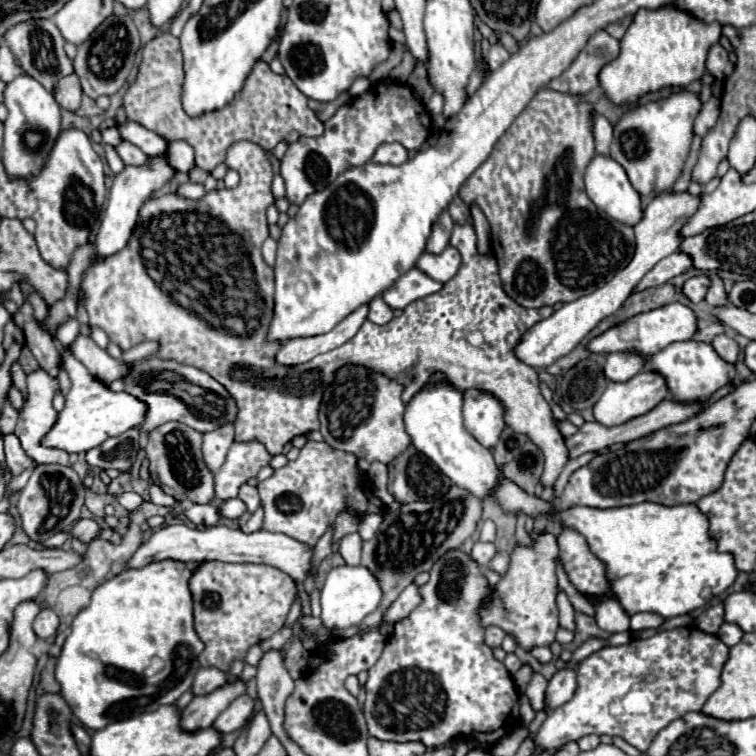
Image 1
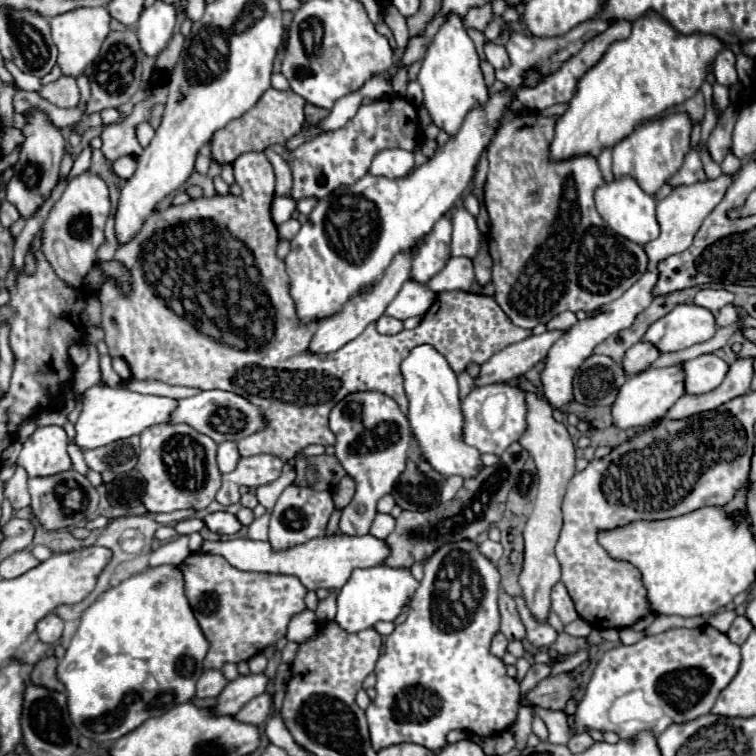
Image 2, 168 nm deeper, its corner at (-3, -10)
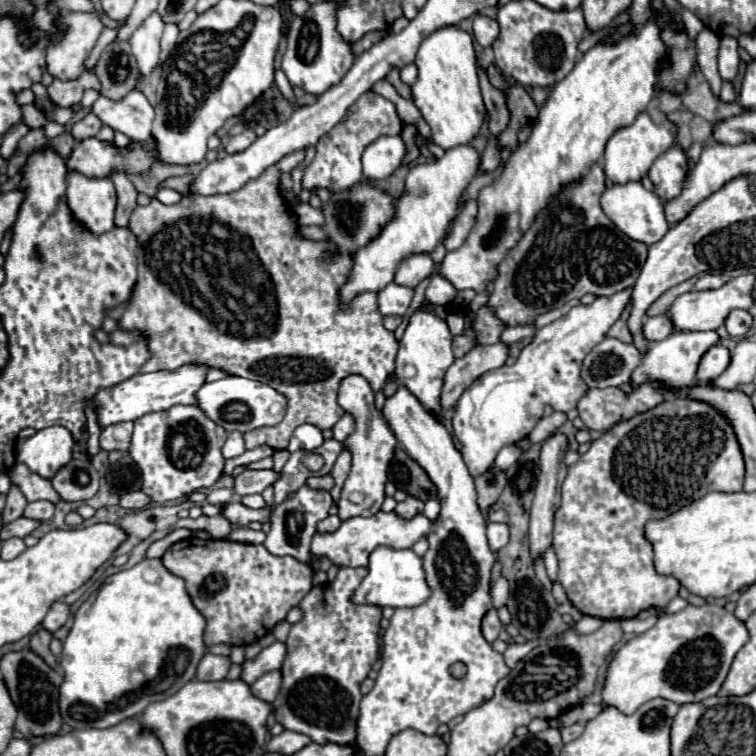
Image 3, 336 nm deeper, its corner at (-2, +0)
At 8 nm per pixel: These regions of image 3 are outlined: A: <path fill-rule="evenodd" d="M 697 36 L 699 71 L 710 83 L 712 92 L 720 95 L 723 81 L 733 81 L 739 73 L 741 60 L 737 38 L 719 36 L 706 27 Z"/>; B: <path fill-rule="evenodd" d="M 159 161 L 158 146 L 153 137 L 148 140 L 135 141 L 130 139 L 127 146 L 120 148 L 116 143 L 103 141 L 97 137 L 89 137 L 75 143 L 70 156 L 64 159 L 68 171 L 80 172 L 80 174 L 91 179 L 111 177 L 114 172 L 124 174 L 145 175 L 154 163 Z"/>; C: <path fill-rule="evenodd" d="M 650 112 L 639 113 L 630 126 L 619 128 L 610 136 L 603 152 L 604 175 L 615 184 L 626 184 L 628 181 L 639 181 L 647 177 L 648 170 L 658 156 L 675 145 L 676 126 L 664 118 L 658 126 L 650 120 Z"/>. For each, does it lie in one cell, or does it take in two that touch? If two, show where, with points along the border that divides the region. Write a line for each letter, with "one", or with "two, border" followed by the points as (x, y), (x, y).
A: two, border (720, 36), (716, 50), (716, 65), (722, 81)
B: one
C: one

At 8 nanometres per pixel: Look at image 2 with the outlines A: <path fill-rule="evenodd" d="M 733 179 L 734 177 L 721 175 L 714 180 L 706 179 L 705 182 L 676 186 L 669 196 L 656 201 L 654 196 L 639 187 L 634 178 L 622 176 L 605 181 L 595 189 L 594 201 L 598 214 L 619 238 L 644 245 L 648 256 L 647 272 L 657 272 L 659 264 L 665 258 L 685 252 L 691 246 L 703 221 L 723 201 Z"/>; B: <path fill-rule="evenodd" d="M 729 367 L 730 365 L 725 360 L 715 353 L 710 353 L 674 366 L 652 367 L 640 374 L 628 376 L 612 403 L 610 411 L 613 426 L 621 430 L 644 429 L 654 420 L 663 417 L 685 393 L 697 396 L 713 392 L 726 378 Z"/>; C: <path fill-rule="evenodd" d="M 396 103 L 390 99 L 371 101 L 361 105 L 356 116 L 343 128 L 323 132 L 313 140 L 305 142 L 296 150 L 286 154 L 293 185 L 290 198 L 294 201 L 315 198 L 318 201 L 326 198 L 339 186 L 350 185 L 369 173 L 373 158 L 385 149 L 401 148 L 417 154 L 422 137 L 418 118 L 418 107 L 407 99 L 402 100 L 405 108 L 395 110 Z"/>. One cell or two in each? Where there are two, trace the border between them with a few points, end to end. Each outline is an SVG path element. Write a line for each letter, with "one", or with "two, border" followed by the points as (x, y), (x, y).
A: two, border (656, 201), (655, 221), (659, 226), (659, 232), (644, 245)
B: two, border (680, 363), (683, 378), (685, 392)
C: one

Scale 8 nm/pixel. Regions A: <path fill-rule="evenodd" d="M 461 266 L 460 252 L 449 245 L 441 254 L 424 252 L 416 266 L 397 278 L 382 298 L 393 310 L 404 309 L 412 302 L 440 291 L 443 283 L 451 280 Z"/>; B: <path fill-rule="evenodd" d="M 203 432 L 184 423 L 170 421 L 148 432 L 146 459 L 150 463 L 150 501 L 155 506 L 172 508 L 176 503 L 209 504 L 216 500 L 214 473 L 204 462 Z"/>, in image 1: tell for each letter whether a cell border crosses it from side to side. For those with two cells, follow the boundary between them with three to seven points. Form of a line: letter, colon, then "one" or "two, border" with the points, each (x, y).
A: two, border (414, 267), (428, 276), (442, 283)
B: two, border (152, 483), (155, 483), (177, 502)

